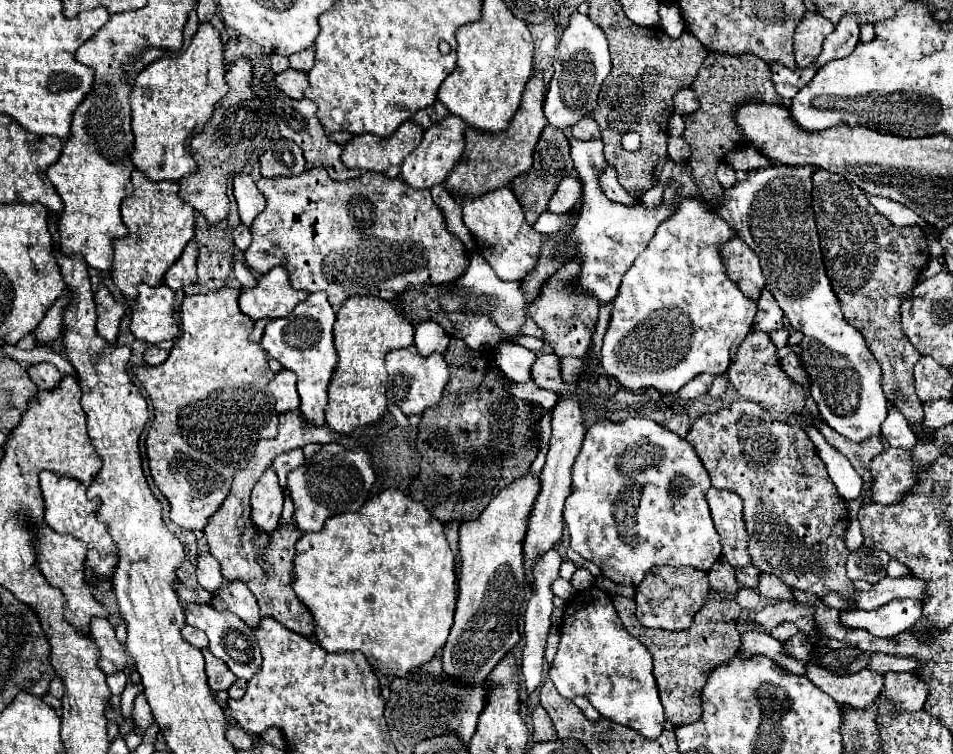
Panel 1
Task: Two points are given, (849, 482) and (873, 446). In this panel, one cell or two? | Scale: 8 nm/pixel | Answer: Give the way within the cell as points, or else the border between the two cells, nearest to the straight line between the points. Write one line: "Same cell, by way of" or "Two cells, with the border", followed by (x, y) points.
Two cells, with the border (819, 430), (828, 444), (831, 444), (838, 452), (841, 452), (850, 460), (856, 472), (862, 477), (863, 489), (865, 491)

